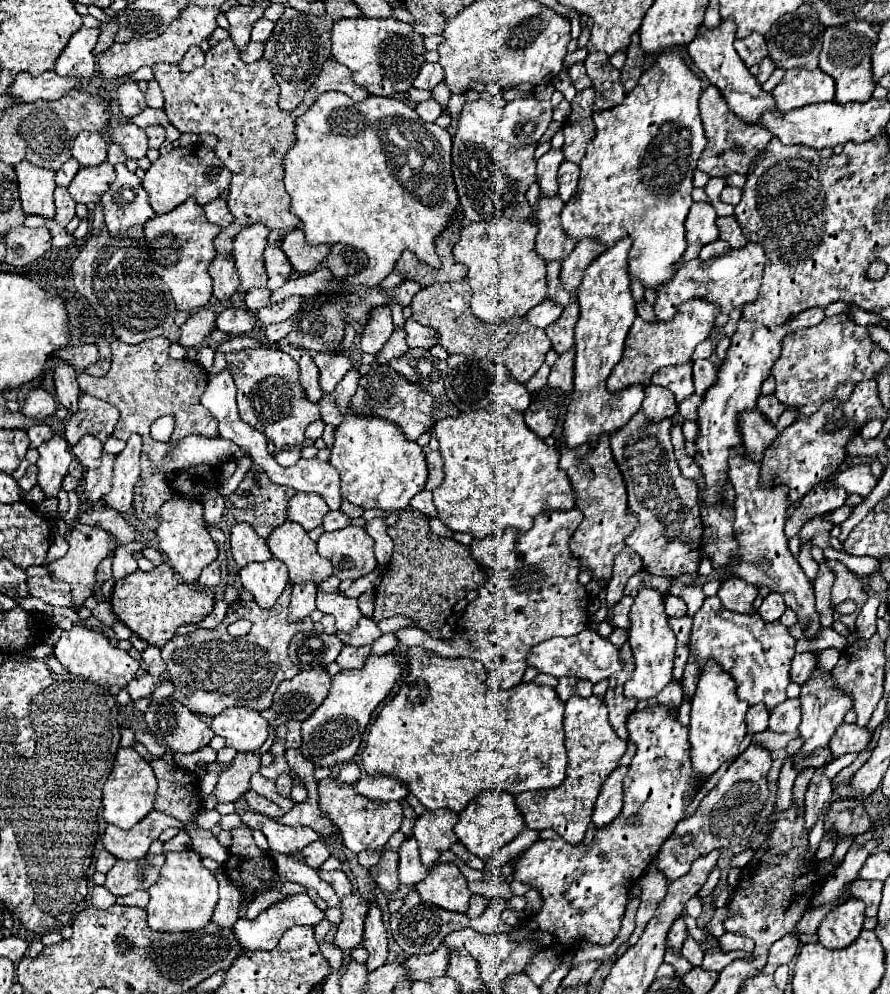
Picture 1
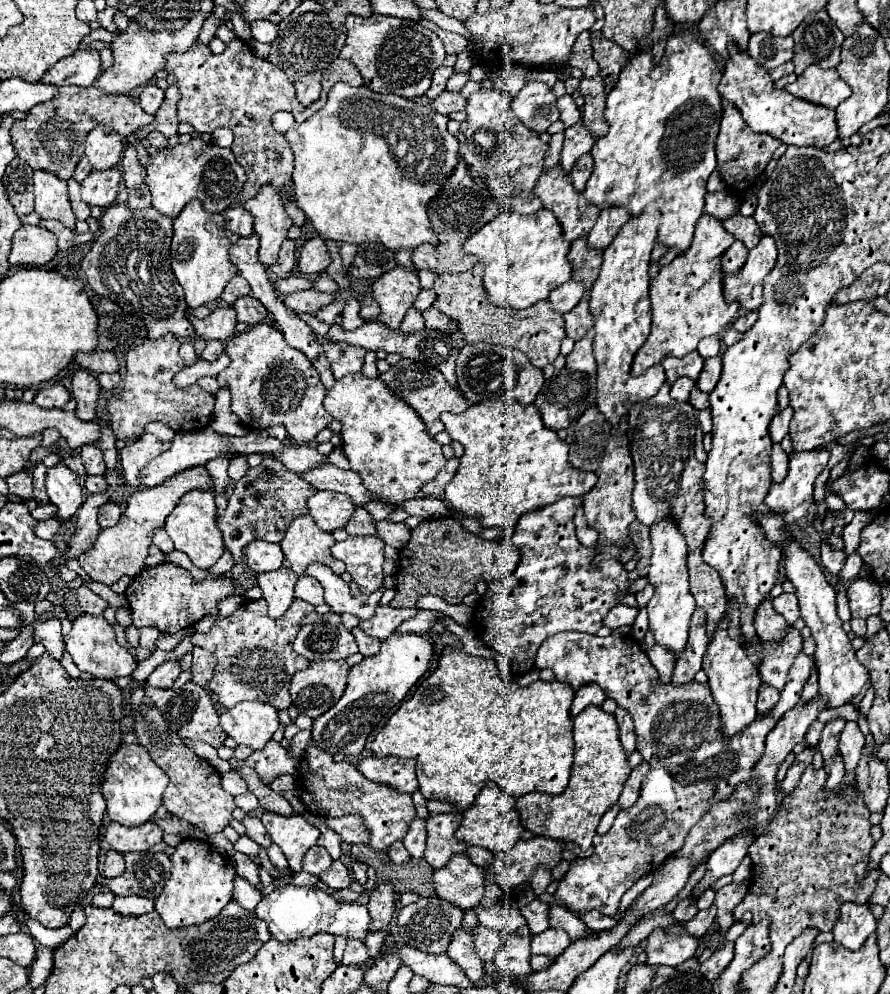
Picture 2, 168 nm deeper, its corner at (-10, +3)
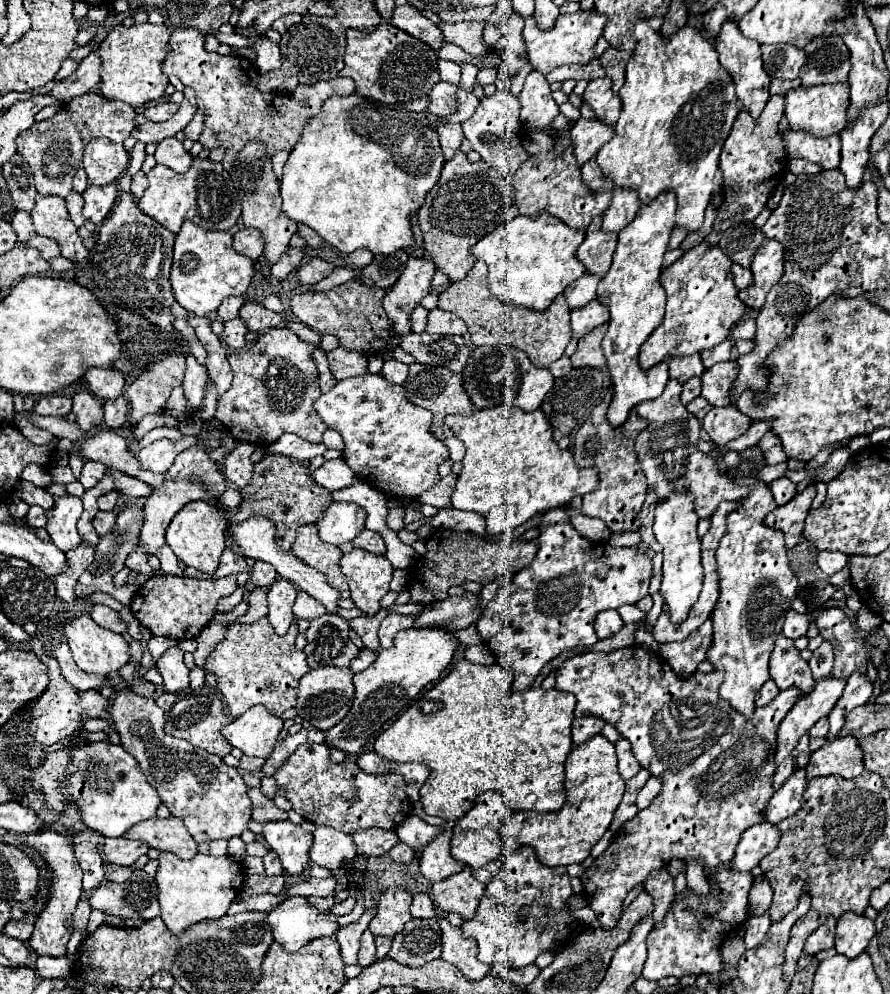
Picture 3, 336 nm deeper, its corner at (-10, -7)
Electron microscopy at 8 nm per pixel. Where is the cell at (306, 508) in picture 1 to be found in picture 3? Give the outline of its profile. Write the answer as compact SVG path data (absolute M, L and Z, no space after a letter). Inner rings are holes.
M332 502L316 526L324 542L340 546L344 542L352 542L364 530L364 522L364 508L350 502Z

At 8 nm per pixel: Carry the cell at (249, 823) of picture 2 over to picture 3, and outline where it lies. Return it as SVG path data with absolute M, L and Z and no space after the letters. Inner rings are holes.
M268 850L268 854L264 856L264 868L266 868L268 876L282 876L284 874L282 864L280 864L280 860L276 858L276 854L272 850Z

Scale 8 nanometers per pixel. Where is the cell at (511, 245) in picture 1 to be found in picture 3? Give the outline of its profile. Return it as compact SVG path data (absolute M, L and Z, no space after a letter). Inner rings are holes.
M540 212L538 216L516 216L512 222L498 226L472 248L472 254L488 264L488 284L490 284L490 292L496 298L532 310L544 310L558 294L564 292L568 284L572 284L576 278L580 278L586 272L584 264L576 258L576 250L584 242L584 238L586 238L586 230L574 230L562 220L554 218L552 214Z

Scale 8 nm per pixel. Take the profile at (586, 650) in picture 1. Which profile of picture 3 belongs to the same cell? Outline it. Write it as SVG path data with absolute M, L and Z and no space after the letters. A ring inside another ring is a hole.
M638 644L612 652L586 652L568 658L556 670L556 690L572 692L576 696L574 714L598 716L612 724L618 734L632 744L632 752L640 766L664 784L662 794L626 822L606 852L582 874L588 906L596 912L602 930L616 928L626 894L636 884L642 884L650 872L660 870L674 858L690 860L700 856L704 858L704 870L714 870L718 864L734 858L742 832L764 820L764 808L774 794L772 774L776 772L776 730L788 710L796 704L798 690L784 690L768 706L756 706L754 716L748 720L720 698L718 688L722 678L722 670L710 674L694 672L688 678L678 678L666 660Z

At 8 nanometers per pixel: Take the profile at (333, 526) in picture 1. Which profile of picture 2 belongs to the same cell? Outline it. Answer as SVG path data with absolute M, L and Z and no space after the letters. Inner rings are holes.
M356 506L354 512L352 512L352 518L348 520L348 524L344 526L344 530L348 532L348 536L366 536L366 534L376 534L376 526L374 526L374 520L372 516Z

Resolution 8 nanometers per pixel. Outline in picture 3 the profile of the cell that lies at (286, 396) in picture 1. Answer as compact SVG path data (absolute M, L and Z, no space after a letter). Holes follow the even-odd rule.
M272 328L254 344L234 350L228 356L234 380L220 396L214 418L228 428L234 440L256 446L268 446L284 432L292 432L308 442L322 442L326 424L314 410L314 402L322 392L312 350L316 346L300 340L290 328Z

